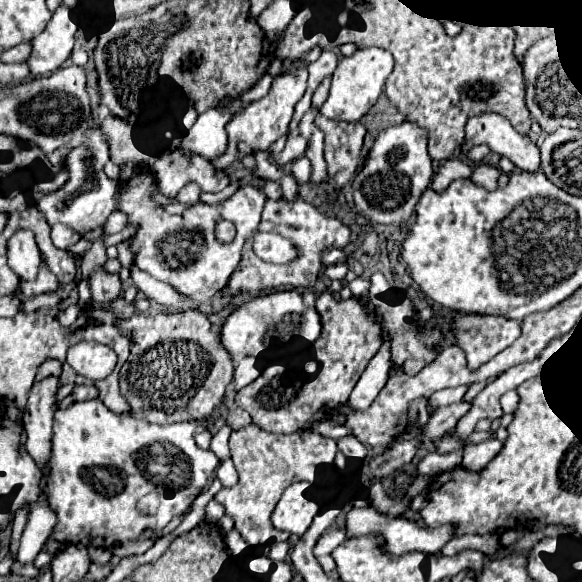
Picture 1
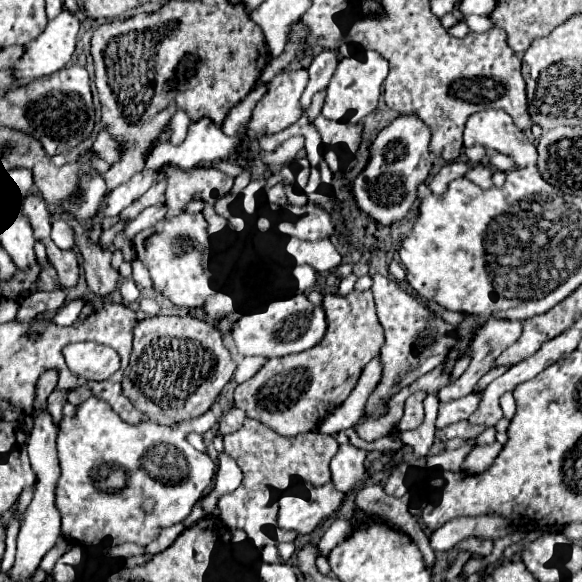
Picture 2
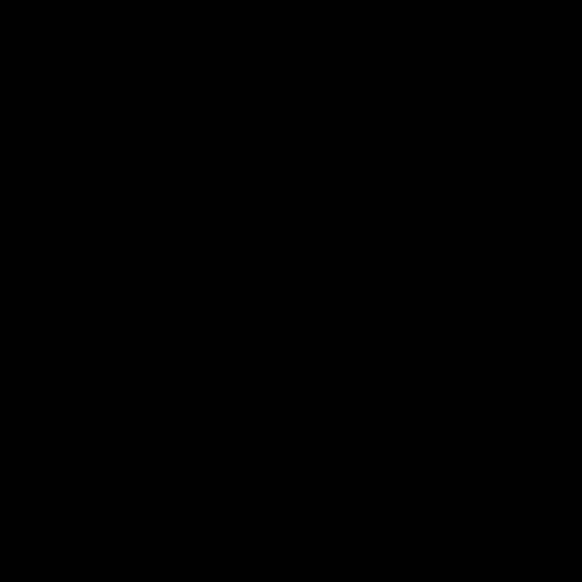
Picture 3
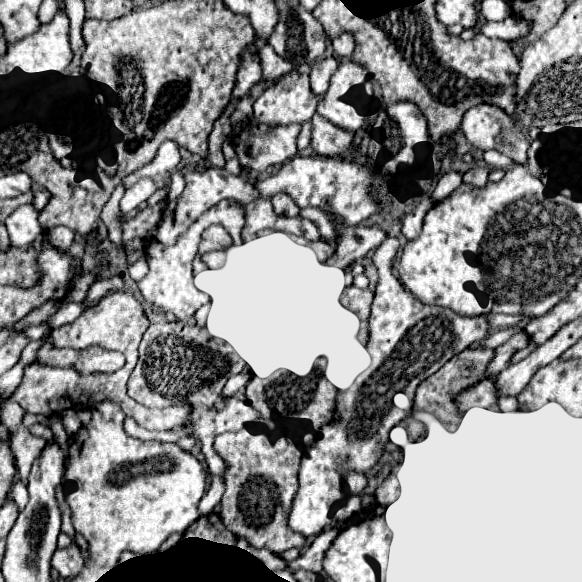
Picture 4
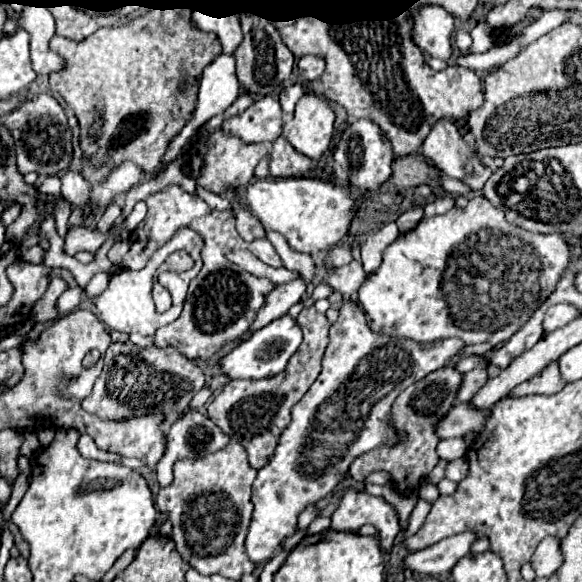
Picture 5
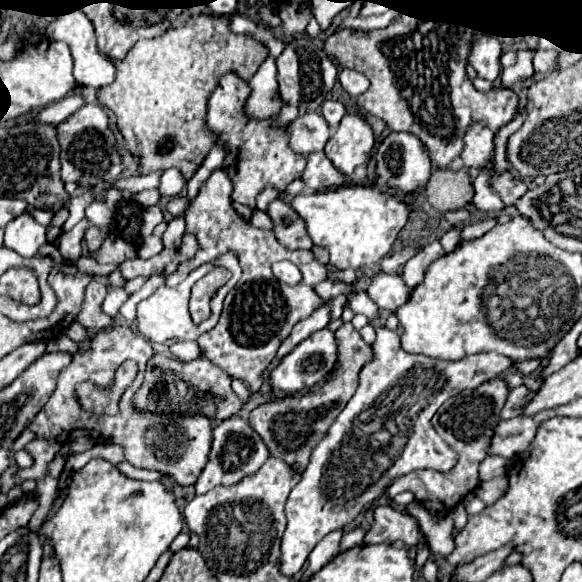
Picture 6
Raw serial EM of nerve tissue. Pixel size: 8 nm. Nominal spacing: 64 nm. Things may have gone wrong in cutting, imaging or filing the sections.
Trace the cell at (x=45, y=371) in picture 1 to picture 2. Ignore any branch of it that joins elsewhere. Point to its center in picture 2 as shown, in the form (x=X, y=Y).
(x=46, y=385)

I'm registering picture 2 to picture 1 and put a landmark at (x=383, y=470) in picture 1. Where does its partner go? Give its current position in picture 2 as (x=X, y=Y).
(x=383, y=470)

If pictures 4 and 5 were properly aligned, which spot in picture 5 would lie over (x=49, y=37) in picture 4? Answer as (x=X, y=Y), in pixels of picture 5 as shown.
(x=15, y=52)

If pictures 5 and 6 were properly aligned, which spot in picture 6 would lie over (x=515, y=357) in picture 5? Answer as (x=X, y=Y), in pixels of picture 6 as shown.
(x=550, y=376)

